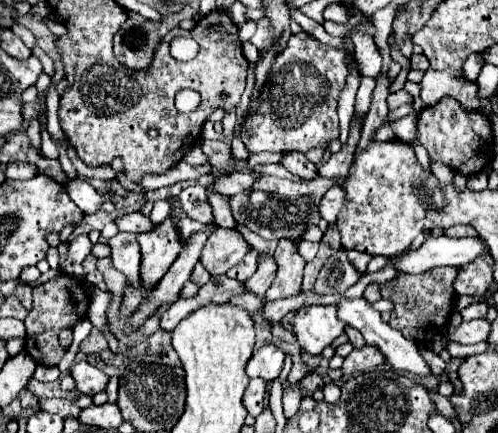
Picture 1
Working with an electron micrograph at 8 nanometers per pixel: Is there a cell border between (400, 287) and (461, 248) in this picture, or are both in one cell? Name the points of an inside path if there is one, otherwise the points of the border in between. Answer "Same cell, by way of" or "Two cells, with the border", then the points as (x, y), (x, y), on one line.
Two cells, with the border (399, 274), (419, 275), (430, 271), (430, 269), (437, 269), (440, 267), (458, 268)

